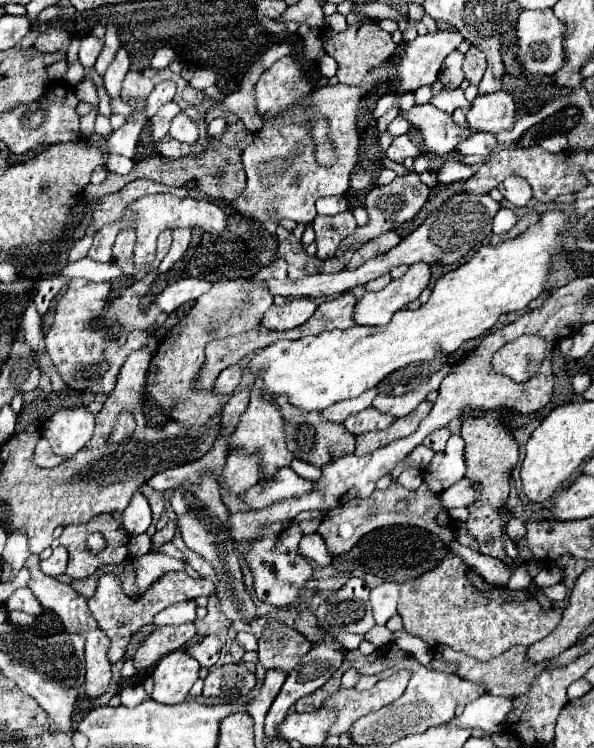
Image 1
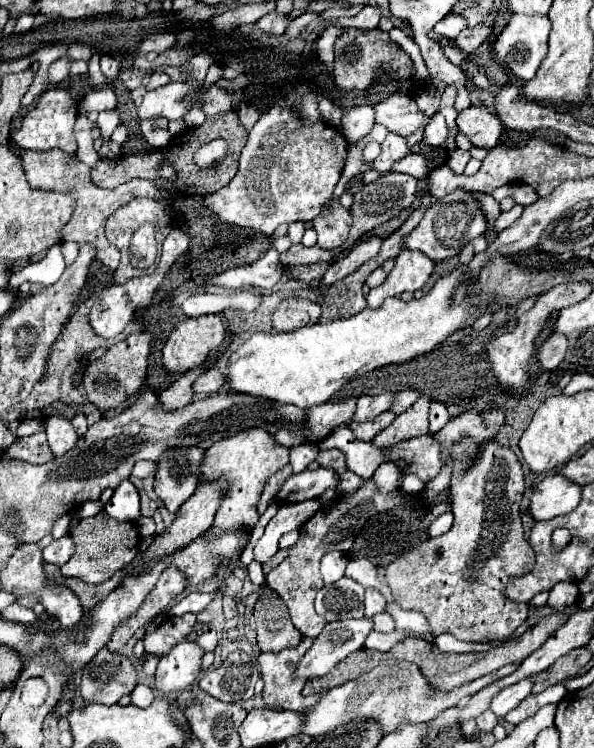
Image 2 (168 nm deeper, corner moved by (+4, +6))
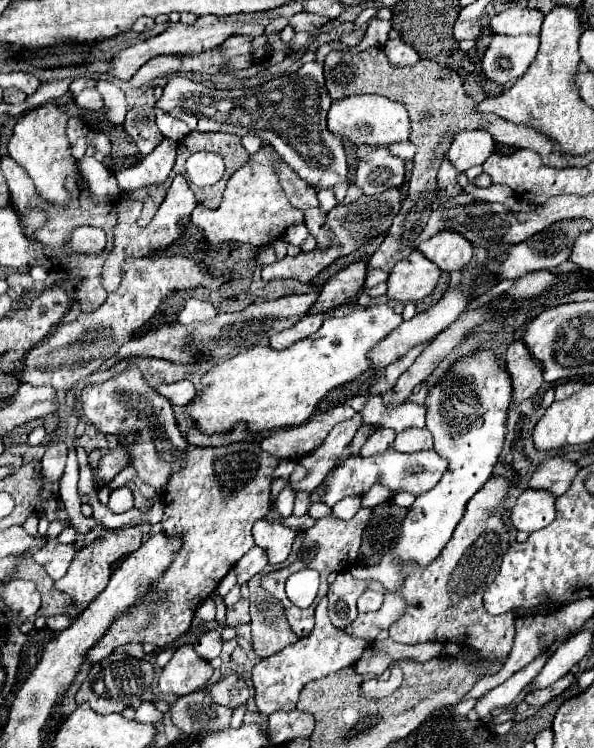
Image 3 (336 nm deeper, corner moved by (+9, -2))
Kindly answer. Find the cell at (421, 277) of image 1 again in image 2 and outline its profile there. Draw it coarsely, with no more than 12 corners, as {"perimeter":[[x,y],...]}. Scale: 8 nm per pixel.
{"perimeter":[[404,250],[386,282],[368,292],[376,310],[390,296],[420,290],[434,260]]}

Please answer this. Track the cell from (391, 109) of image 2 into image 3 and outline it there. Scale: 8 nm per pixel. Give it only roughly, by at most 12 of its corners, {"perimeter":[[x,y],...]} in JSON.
{"perimeter":[[385,96],[333,100],[327,128],[353,146],[409,140],[409,116]]}

